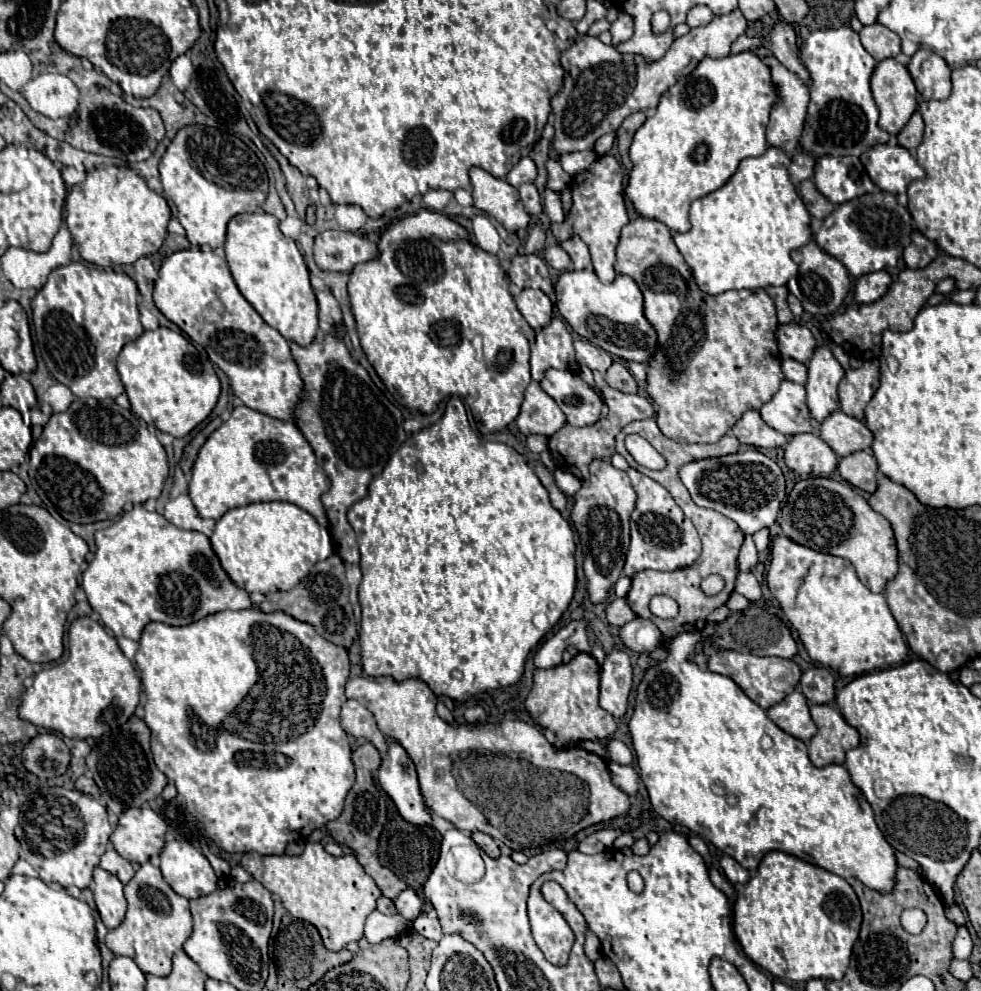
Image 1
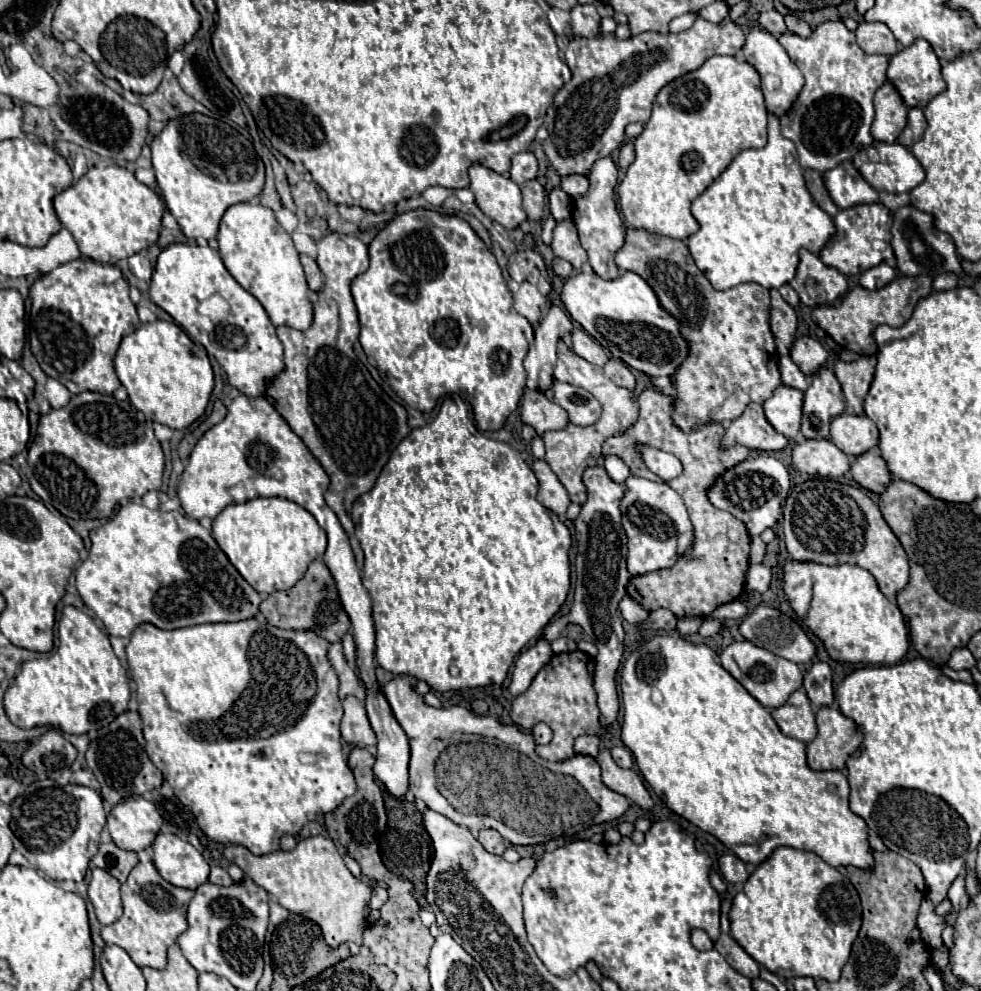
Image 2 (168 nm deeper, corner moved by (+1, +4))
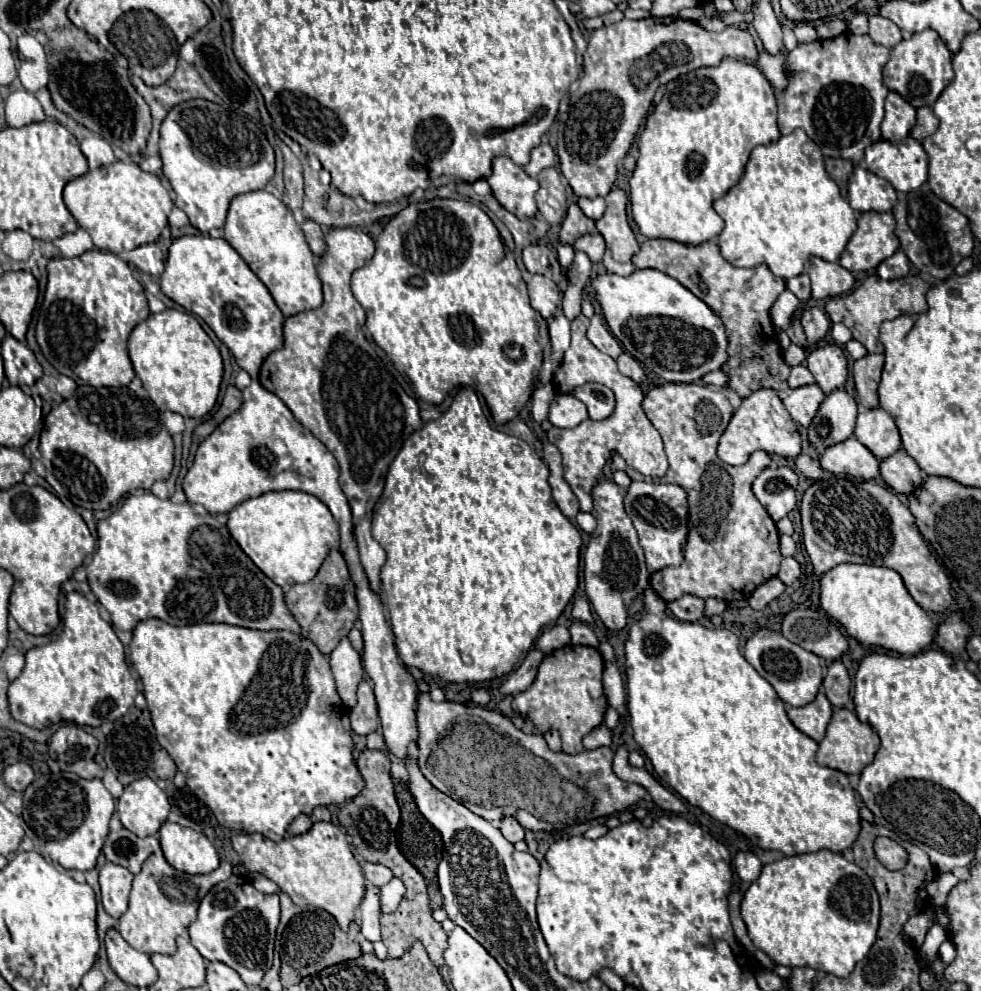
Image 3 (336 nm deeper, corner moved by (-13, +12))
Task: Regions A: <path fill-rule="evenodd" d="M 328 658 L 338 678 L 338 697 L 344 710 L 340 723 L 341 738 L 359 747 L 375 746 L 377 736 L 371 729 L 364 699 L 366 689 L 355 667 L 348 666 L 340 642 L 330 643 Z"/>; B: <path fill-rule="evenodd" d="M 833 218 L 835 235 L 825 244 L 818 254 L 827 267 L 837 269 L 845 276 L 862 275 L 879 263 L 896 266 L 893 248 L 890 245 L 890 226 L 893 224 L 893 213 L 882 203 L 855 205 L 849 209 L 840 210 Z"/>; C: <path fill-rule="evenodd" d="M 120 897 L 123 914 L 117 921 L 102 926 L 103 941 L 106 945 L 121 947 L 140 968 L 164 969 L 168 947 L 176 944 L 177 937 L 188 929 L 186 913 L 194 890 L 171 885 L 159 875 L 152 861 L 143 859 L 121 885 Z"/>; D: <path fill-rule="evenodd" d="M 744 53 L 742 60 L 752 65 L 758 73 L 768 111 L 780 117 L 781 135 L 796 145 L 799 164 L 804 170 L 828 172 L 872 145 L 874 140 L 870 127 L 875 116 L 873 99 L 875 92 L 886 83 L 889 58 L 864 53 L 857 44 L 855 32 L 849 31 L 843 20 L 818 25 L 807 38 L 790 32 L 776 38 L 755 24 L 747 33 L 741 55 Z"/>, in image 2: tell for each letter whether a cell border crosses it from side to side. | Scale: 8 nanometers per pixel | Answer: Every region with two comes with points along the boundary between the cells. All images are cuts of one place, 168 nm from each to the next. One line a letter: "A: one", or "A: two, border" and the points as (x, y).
A: two, border (344, 700), (347, 694), (352, 694), (363, 701)
B: one
C: one
D: two, border (778, 38), (779, 44), (800, 70), (804, 79), (797, 96), (780, 118)

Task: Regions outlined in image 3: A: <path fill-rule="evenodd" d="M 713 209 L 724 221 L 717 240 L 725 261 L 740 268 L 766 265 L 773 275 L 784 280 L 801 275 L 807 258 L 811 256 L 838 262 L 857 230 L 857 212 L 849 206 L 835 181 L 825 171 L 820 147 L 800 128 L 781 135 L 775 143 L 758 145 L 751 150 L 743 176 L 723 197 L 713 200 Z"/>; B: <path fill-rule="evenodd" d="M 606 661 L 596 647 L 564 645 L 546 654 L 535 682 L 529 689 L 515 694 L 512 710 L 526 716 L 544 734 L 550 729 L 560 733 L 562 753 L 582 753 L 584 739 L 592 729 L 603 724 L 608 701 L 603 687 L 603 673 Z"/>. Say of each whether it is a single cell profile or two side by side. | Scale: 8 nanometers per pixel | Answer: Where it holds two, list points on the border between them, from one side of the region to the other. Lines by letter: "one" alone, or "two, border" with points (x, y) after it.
A: one
B: one

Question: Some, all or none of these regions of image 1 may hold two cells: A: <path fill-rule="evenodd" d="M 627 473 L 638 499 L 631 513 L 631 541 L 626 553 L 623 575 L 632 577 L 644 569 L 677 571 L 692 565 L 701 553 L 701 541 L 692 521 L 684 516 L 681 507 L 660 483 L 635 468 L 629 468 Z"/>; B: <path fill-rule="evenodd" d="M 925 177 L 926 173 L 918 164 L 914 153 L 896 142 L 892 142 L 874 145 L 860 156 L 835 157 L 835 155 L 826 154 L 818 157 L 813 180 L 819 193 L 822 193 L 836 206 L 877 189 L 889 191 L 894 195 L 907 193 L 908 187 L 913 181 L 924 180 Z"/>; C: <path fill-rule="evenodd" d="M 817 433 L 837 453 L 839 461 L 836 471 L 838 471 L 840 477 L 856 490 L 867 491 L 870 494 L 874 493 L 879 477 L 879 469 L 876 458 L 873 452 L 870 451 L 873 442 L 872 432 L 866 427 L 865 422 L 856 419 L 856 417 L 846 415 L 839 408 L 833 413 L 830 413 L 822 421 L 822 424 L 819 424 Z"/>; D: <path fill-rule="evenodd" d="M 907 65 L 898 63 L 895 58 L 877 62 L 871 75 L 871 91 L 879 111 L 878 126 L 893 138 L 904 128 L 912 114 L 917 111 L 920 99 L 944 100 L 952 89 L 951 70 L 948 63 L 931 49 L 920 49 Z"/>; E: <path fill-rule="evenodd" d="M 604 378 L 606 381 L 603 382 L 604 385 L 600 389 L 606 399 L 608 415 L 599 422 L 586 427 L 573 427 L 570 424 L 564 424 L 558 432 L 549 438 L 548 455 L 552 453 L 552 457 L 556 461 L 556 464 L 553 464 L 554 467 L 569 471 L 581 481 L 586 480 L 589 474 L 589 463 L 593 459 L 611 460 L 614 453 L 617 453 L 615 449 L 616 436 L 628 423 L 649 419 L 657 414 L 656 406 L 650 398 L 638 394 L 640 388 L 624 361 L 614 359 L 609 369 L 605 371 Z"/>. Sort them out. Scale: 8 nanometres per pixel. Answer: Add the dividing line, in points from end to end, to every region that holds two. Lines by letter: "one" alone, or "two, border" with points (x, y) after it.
A: one
B: two, border (859, 156), (867, 175), (878, 188)
C: two, border (869, 449), (856, 450), (838, 457)
D: two, border (907, 65), (907, 70), (920, 98)
E: two, border (604, 385), (606, 384), (623, 392), (637, 393)

